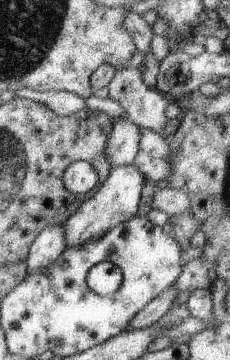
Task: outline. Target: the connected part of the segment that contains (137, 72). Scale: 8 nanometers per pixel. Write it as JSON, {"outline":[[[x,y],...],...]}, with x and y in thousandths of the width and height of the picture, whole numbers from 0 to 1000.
{"outline":[[[596,139],[552,169],[539,183],[504,189],[504,206],[474,228],[470,269],[509,281],[543,306],[543,331],[596,344],[609,356],[648,356],[652,361],[700,369],[717,344],[735,336],[717,325],[722,289],[739,275],[709,264],[683,247],[657,247],[630,236],[617,217],[609,178],[626,169],[626,153]]]}

